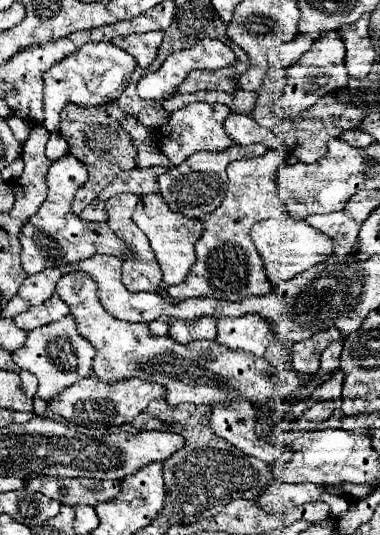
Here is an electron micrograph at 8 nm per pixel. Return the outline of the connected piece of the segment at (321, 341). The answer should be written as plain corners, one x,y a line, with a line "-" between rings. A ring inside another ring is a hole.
329,328
329,330
317,332
315,336
303,340
303,342
293,344
293,348
291,348
293,370
305,372
305,374
315,374
319,368
321,352
327,348
327,344
331,344
339,336
341,336
341,332
337,328

